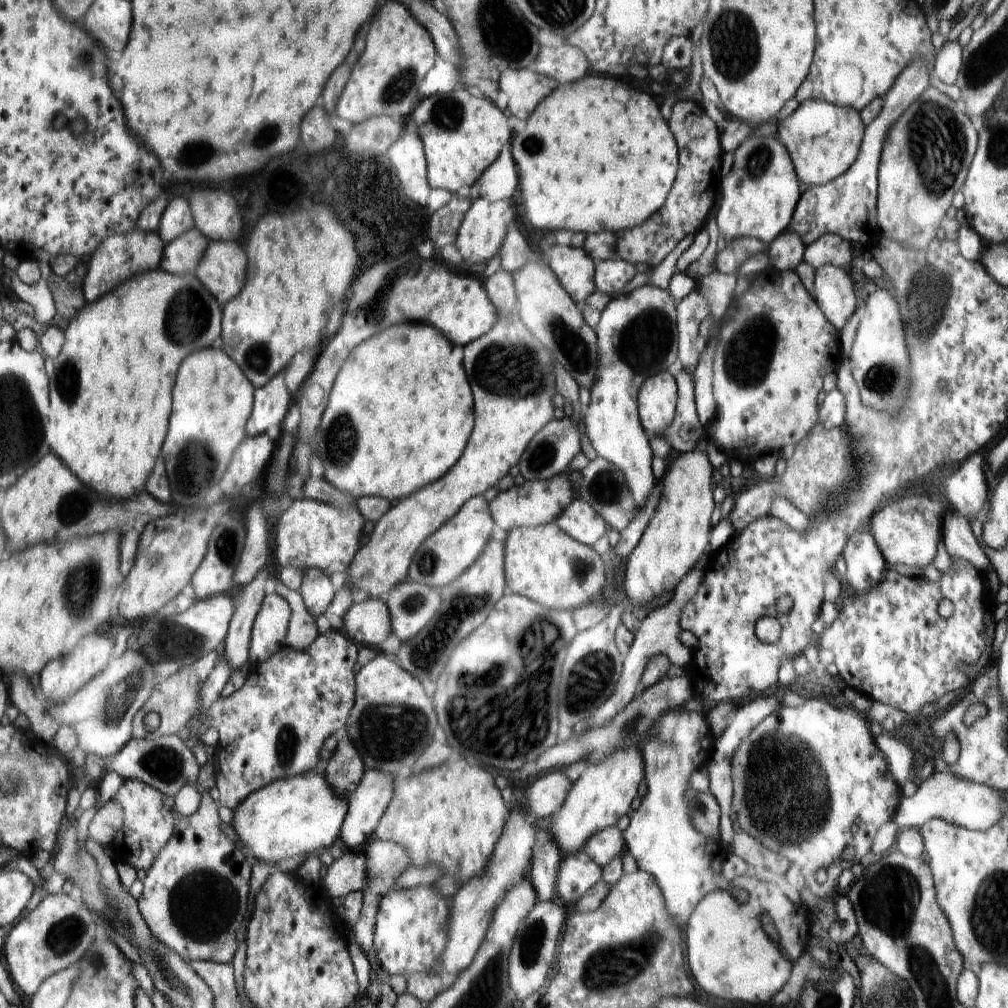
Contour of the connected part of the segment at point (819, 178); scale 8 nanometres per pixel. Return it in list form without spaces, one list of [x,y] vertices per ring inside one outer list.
[[[810,99],[777,124],[777,139],[786,147],[798,180],[808,186],[832,182],[844,174],[858,156],[865,124],[855,108]]]

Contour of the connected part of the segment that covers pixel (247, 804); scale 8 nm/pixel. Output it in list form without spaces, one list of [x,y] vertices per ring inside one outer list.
[[[320,770],[289,779],[274,781],[248,797],[233,810],[231,825],[240,846],[250,858],[262,862],[280,862],[282,858],[309,856],[328,849],[341,832],[348,799],[338,797]]]

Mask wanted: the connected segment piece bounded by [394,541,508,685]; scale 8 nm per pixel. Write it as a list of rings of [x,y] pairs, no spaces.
[[[490,541],[478,561],[456,581],[439,590],[446,600],[446,606],[442,606],[442,614],[438,614],[438,618],[434,618],[430,626],[425,626],[426,630],[421,630],[422,634],[418,633],[408,641],[400,643],[394,660],[423,685],[438,680],[438,674],[444,672],[452,650],[457,648],[456,644],[482,625],[486,617],[493,612],[492,608],[495,608],[504,596],[504,586],[508,585],[505,582],[504,548],[502,543]]]

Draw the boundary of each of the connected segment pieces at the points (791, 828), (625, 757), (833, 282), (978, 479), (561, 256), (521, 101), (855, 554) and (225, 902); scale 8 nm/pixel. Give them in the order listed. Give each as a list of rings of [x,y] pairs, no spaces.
[[[812,698],[807,700],[806,704],[798,707],[781,706],[778,709],[778,714],[774,713],[767,716],[754,730],[749,734],[749,737],[741,742],[742,746],[735,750],[731,762],[731,777],[733,778],[733,801],[732,808],[736,812],[737,821],[740,828],[744,832],[748,832],[750,836],[754,836],[756,840],[760,840],[764,846],[768,846],[770,850],[784,854],[790,861],[790,868],[798,870],[804,876],[804,884],[816,894],[816,896],[834,897],[838,893],[838,877],[844,870],[858,863],[860,858],[871,851],[873,840],[876,833],[887,822],[893,820],[896,811],[898,810],[903,793],[900,786],[897,785],[895,779],[890,779],[888,774],[889,766],[885,755],[877,747],[869,726],[865,723],[864,716],[861,715],[852,706],[837,706],[828,704],[828,702],[820,699]]]
[[[623,749],[597,765],[588,765],[584,773],[573,776],[573,785],[563,805],[552,817],[540,820],[542,829],[549,833],[561,850],[561,856],[584,850],[587,843],[602,829],[613,827],[628,814],[632,799],[637,796],[638,784],[644,778],[643,760],[638,749]]]
[[[834,265],[815,269],[814,299],[839,331],[862,304],[854,289],[853,279],[844,269]]]
[[[972,456],[972,462],[956,470],[944,482],[944,496],[948,504],[956,507],[968,520],[982,516],[989,500],[986,462],[982,456]]]
[[[559,244],[545,247],[548,264],[569,293],[570,298],[583,312],[587,299],[594,294],[594,266],[584,248],[565,247]]]
[[[531,68],[506,71],[500,78],[500,92],[508,97],[507,109],[522,120],[527,120],[539,102],[557,85],[554,79]]]
[[[856,530],[843,550],[848,584],[857,591],[874,588],[885,576],[886,561],[868,530]]]
[[[207,790],[196,814],[176,823],[173,838],[154,862],[137,901],[152,934],[186,961],[232,963],[238,948],[236,930],[248,908],[250,864],[244,852],[220,832],[218,806]]]

